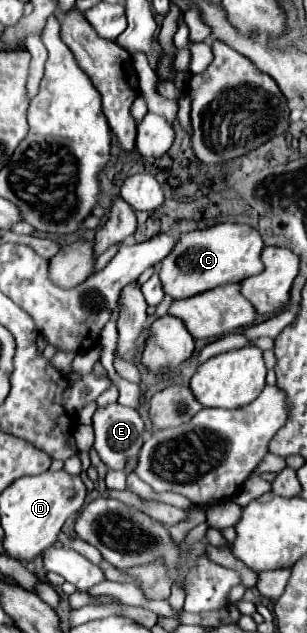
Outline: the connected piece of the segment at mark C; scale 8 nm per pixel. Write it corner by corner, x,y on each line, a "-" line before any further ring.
224,222
204,230
182,234
178,246
174,248
174,254
160,262
160,278
164,292
180,300
202,294
222,284
242,282
254,274
260,274
264,270
264,264
260,260
262,248
264,244
260,234
248,224

